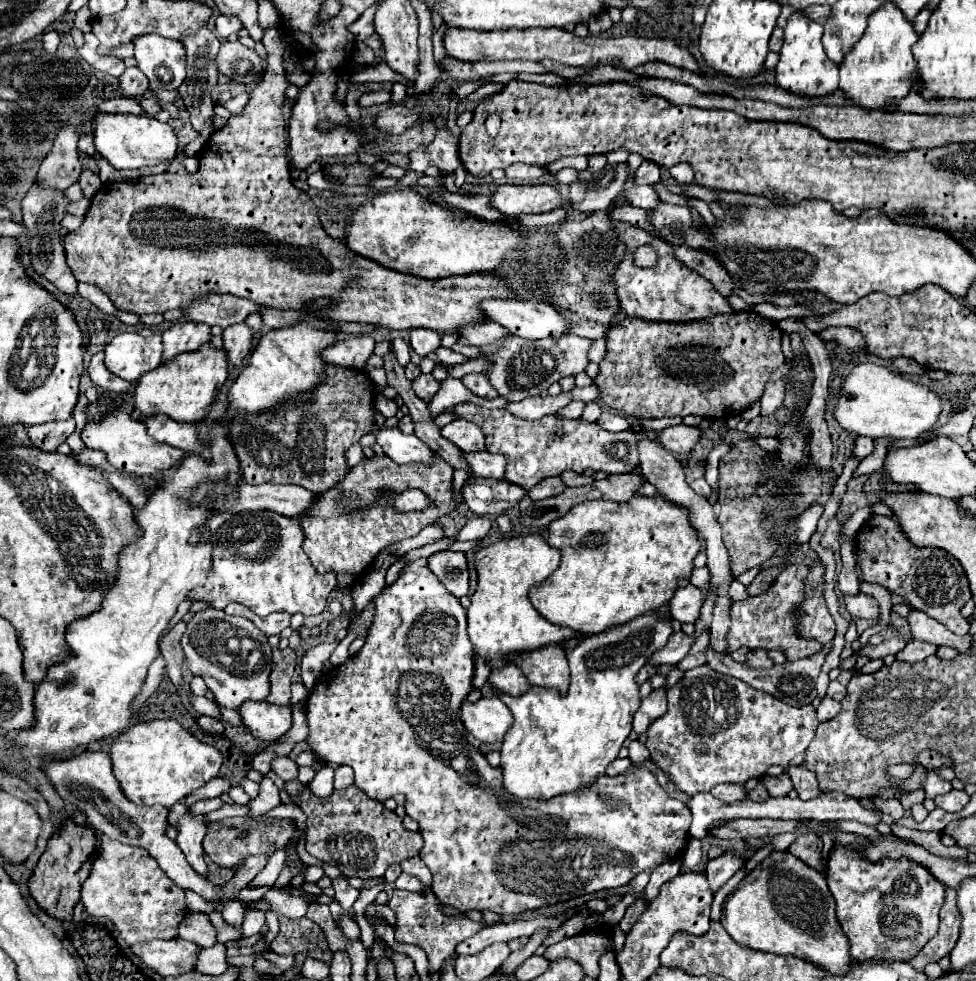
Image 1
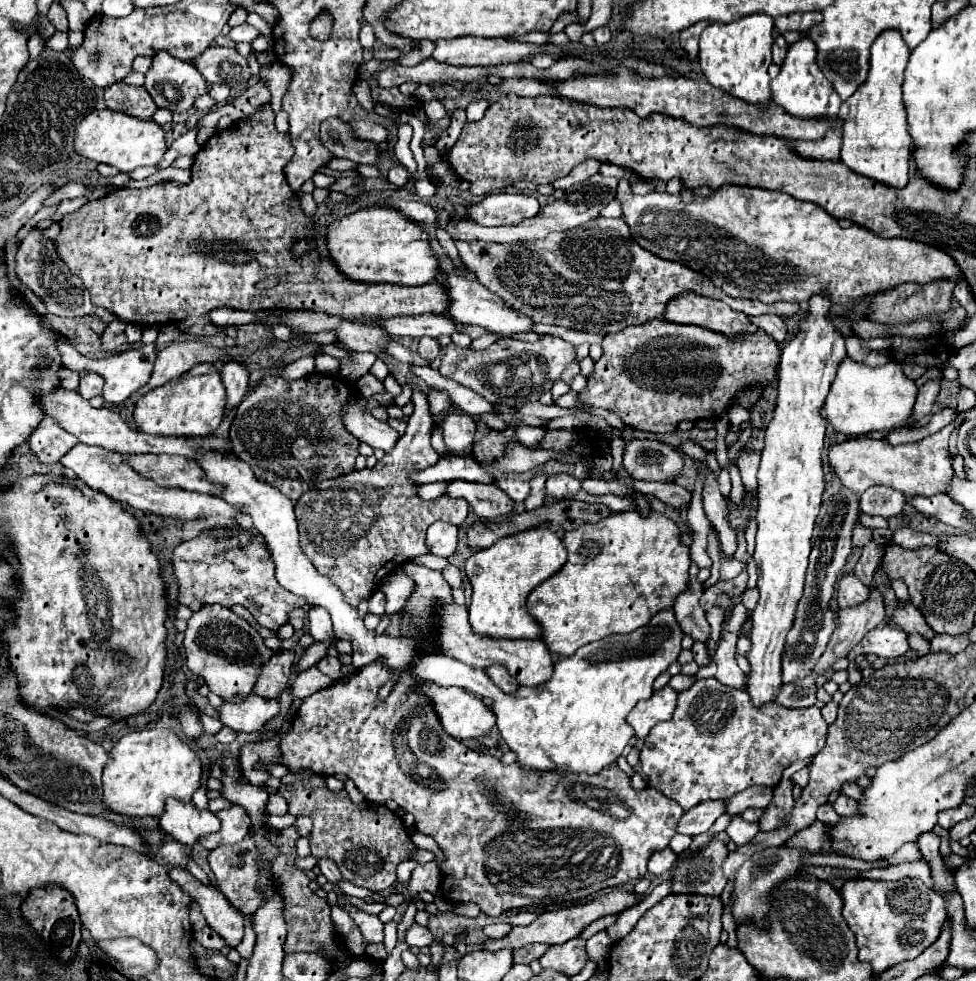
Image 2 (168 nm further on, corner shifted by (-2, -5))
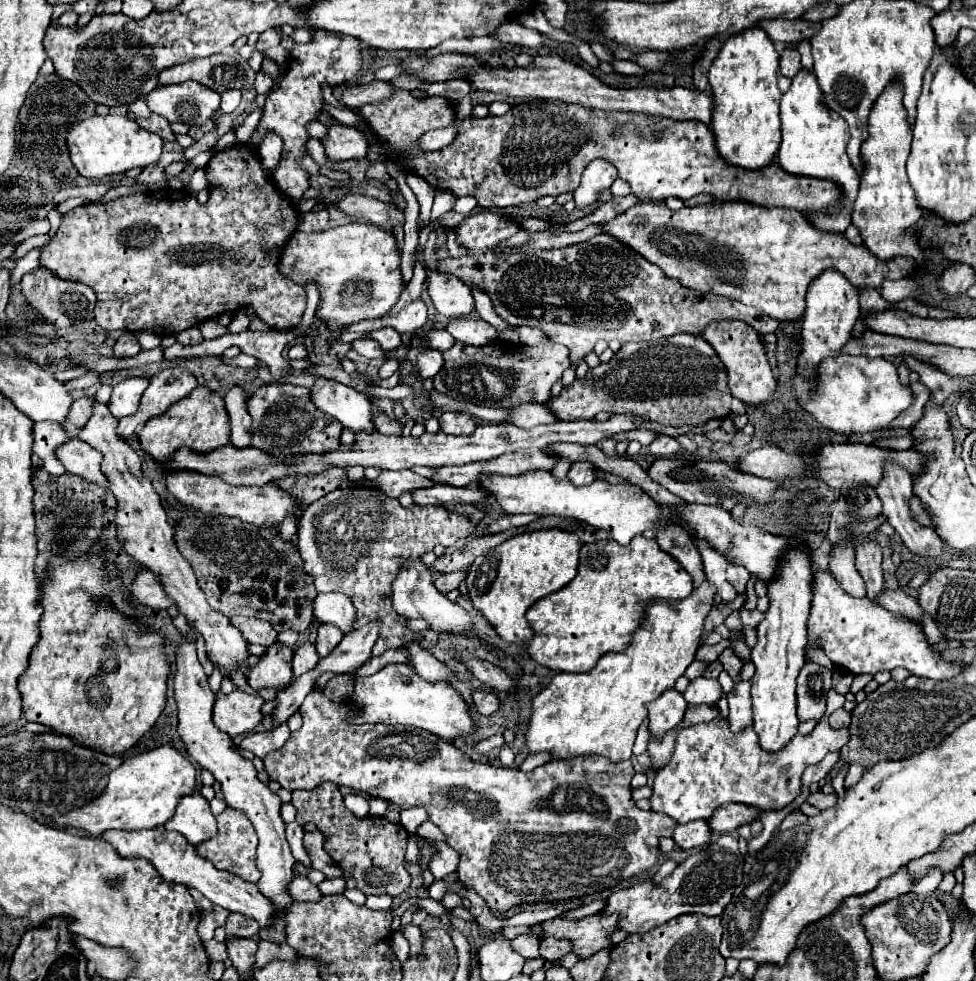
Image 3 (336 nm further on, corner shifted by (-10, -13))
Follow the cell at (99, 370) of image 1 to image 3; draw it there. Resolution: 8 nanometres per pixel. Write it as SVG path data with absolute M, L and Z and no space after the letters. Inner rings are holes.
M80 397L80 399L76 399L76 401L70 405L70 411L68 411L68 415L66 415L66 421L62 423L62 427L64 427L64 431L66 431L66 435L68 435L70 439L78 437L80 427L84 427L86 421L90 419L90 403L94 403L94 399L90 399L90 397Z

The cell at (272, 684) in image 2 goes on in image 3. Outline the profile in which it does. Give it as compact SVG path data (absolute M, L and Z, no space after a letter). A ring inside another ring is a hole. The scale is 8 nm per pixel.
M272 643L264 655L260 655L260 661L246 671L246 679L250 687L254 689L266 689L266 687L286 687L294 679L292 673L292 647L286 647L282 643Z

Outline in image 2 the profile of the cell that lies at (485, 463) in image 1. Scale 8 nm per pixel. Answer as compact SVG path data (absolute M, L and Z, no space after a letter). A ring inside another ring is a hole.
M446 455L440 457L440 461L434 467L428 467L420 473L414 473L418 477L418 483L432 483L432 481L478 481L478 483L492 483L494 479L478 465L474 457L458 457L458 455Z

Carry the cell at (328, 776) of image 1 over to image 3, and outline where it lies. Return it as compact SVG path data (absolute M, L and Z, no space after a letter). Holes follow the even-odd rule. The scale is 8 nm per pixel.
M348 793L348 795L344 797L344 803L346 803L346 807L348 807L356 817L370 817L370 813L368 813L370 805L368 805L368 801L366 801L362 795L358 795L358 793Z

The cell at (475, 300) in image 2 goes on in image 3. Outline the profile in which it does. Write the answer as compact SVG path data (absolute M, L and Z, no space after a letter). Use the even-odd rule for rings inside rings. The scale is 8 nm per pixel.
M422 257L420 261L424 263L426 287L436 311L448 319L468 315L474 307L474 297L470 287L462 285L462 281L458 281L456 277L434 271L430 267L430 259Z

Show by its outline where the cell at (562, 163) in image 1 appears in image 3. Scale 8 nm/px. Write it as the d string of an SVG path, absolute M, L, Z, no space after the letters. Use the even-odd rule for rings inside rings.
M594 159L582 173L582 183L574 191L574 203L578 209L586 209L598 203L600 191L608 189L616 181L616 169L606 159Z

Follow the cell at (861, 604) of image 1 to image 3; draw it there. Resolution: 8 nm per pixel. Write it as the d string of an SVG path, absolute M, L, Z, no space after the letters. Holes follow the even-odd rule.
M840 541L830 549L828 569L832 577L854 597L866 597L866 585L854 567L854 547L850 541Z

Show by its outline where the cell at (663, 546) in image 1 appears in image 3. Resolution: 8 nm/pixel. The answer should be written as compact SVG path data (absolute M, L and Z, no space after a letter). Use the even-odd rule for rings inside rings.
M634 537L634 541L626 547L616 541L596 541L586 543L580 549L580 565L578 575L554 595L546 595L536 601L526 619L534 629L534 637L528 643L528 655L542 667L562 673L588 673L594 669L598 659L610 651L622 651L640 625L644 617L646 605L654 599L686 599L694 589L692 577L684 571L684 567L674 561L668 553L662 553L656 539Z

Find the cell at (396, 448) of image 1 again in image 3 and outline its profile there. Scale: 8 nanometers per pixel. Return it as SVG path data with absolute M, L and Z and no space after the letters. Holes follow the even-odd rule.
M320 377L310 389L310 401L314 401L318 409L330 413L334 419L338 419L344 427L350 427L352 431L374 429L370 423L372 419L370 399L354 391L352 387Z

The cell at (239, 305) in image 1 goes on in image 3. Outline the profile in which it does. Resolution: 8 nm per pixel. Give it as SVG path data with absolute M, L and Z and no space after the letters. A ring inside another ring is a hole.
M386 327L386 329L380 329L380 331L372 331L370 337L376 339L386 353L396 349L402 343L401 334L396 329L392 329L392 327Z

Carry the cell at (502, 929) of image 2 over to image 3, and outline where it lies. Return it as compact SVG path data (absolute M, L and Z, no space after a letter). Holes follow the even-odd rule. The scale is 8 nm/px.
M518 937L512 941L514 949L518 949L518 953L524 957L524 959L538 959L540 957L540 951L538 951L538 937Z

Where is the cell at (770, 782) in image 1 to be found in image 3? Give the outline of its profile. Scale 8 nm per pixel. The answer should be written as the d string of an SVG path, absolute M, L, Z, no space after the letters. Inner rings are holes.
M726 803L718 807L712 817L706 819L712 833L732 833L740 825L748 825L758 817L758 809L746 809L744 805Z

